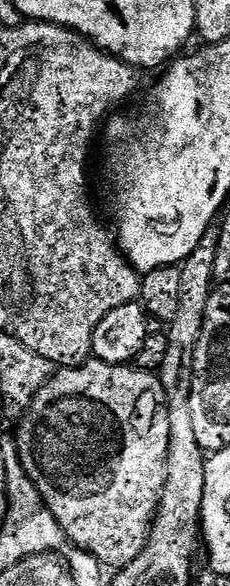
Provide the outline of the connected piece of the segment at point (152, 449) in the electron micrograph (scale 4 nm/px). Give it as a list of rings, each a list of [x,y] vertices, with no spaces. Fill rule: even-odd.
[[[91,358],[81,367],[63,367],[55,370],[53,377],[38,390],[37,395],[33,396],[32,403],[34,403],[34,411],[28,412],[18,427],[16,450],[25,471],[33,472],[35,470],[34,459],[38,462],[38,471],[42,474],[36,479],[38,492],[42,495],[42,500],[46,502],[46,507],[52,513],[52,517],[59,523],[67,540],[81,551],[87,551],[89,555],[96,557],[103,568],[121,569],[132,565],[132,561],[136,561],[136,557],[140,557],[140,553],[150,540],[150,525],[154,522],[154,514],[158,512],[158,502],[162,500],[162,490],[166,484],[170,422],[161,378],[157,374],[139,371],[130,365],[114,367],[110,363],[101,363],[99,359]],[[118,423],[123,423],[126,427],[122,427],[118,431]]]

